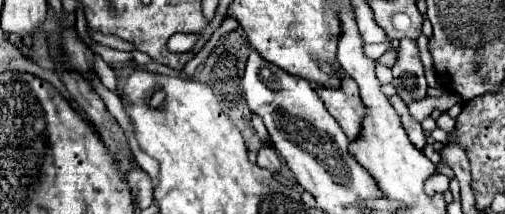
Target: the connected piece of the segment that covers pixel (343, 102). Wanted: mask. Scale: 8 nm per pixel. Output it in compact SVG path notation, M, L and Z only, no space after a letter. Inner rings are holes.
M339 74L339 78L341 78L341 86L337 90L335 88L323 88L319 84L311 84L311 86L315 88L315 92L319 92L319 98L323 100L325 108L339 122L339 126L343 128L347 138L355 140L361 132L365 108L363 108L361 98L359 98L357 84L345 74L343 76Z

